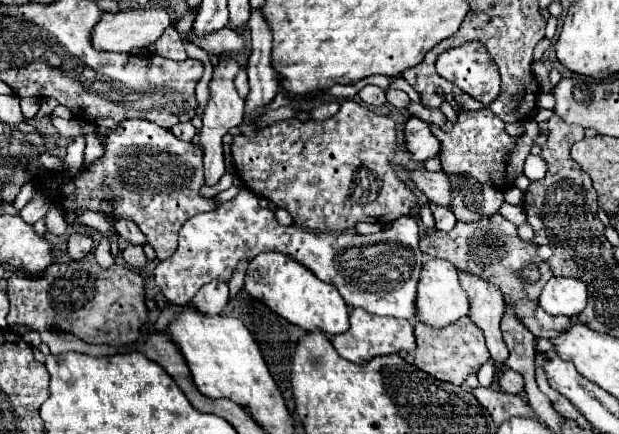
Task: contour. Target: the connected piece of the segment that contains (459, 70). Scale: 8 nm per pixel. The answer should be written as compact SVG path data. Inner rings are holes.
M478 43L444 51L436 61L438 73L484 105L496 99L500 79L490 57ZM492 93L492 95L490 95Z

